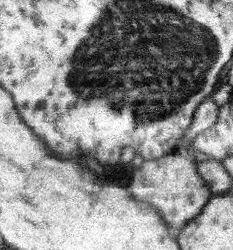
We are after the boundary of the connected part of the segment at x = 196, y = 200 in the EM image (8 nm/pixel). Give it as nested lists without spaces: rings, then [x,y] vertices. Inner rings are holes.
[[[181,146],[164,157],[145,160],[142,166],[133,172],[132,185],[129,189],[138,201],[145,201],[159,209],[170,229],[180,233],[189,221],[203,212],[214,193],[198,173],[198,161],[194,160],[191,149]]]

